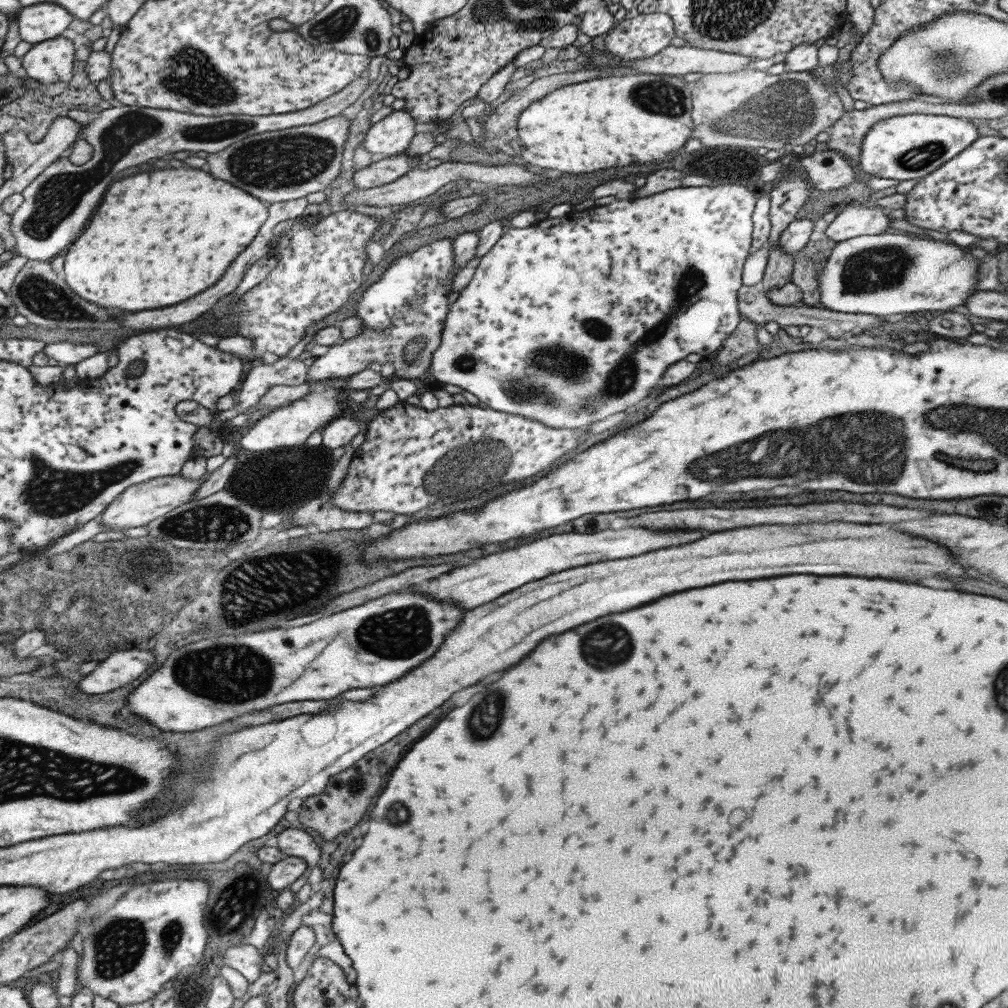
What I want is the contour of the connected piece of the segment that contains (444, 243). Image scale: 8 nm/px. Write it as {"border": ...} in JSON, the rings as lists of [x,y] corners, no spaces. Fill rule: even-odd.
{"border":[[[450,238],[437,239],[427,242],[425,245],[394,258],[387,263],[381,278],[370,284],[361,292],[361,299],[356,302],[355,317],[360,318],[363,333],[357,337],[345,339],[341,345],[331,345],[323,356],[315,357],[314,362],[307,367],[306,378],[308,382],[331,382],[335,378],[349,377],[368,366],[377,362],[391,363],[394,368],[395,378],[414,379],[421,376],[428,369],[431,363],[432,352],[436,350],[440,341],[440,332],[443,328],[445,315],[450,311],[447,302],[451,291],[451,278],[455,275],[452,270],[452,240]],[[413,338],[435,338],[437,344],[425,344],[425,348],[419,352],[417,360],[413,364],[403,362],[403,348],[413,340]]]}

